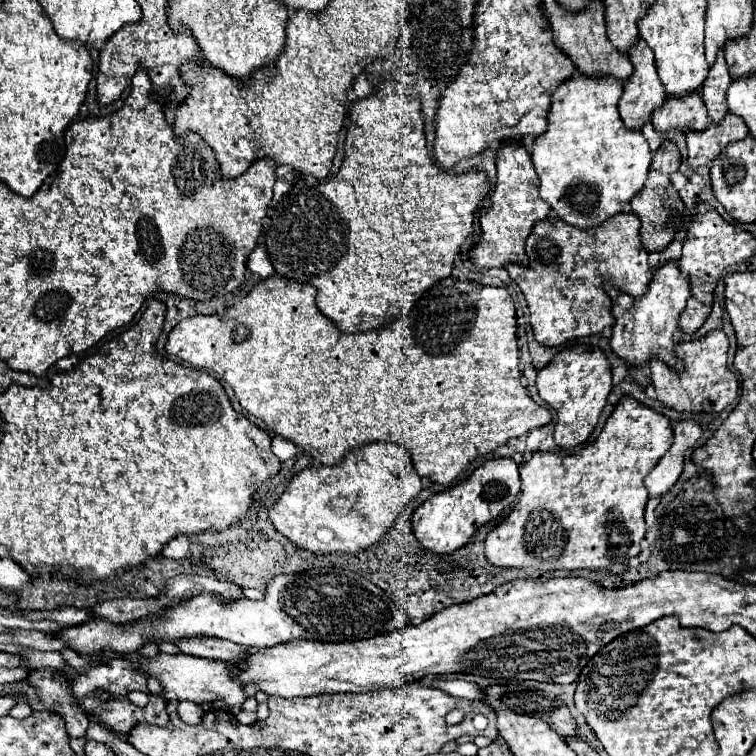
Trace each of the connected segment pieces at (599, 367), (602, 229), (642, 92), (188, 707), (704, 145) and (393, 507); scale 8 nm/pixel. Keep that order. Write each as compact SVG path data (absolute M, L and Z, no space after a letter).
M580 344L570 350L562 350L546 368L542 368L536 378L536 388L540 398L558 414L554 432L556 446L562 450L572 450L592 434L598 424L598 416L606 406L612 390L610 364L598 346Z
M618 214L618 218L610 218L610 222L602 222L598 230L574 230L572 226L566 226L566 222L558 218L546 218L534 226L526 242L526 254L530 266L528 268L514 266L516 270L512 270L512 280L520 286L528 302L530 324L538 344L546 348L556 348L566 342L594 336L612 328L614 318L610 314L610 306L612 306L610 298L604 292L606 282L610 282L610 286L618 288L620 292L630 294L632 298L640 298L648 292L652 272L648 266L648 252L644 250L638 232L640 232L640 222L634 214Z
M638 40L638 46L634 46L628 56L634 64L634 74L624 86L618 110L628 130L640 130L646 122L650 122L654 110L664 106L666 92L654 66L654 54L646 42Z
M180 702L178 714L180 714L180 718L182 718L186 724L198 724L198 722L202 720L202 714L204 714L204 712L202 712L200 706L194 704L194 702Z
M726 114L726 122L722 126L710 124L704 132L686 132L686 144L688 144L688 168L694 170L698 166L712 164L718 154L732 142L744 140L748 136L746 124L742 118L734 114Z
M374 442L344 456L338 466L308 466L270 508L274 528L298 548L314 554L358 554L384 540L398 514L422 490L408 452L392 442Z

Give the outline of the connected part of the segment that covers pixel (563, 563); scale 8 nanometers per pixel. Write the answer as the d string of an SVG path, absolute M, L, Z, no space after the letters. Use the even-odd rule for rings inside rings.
M622 398L604 430L580 454L556 456L534 452L520 466L522 490L504 522L486 536L486 560L500 568L534 568L534 570L608 570L622 576L630 558L640 554L640 542L646 536L644 508L648 502L642 480L654 470L658 460L672 446L672 426L666 416L638 404L634 398Z

